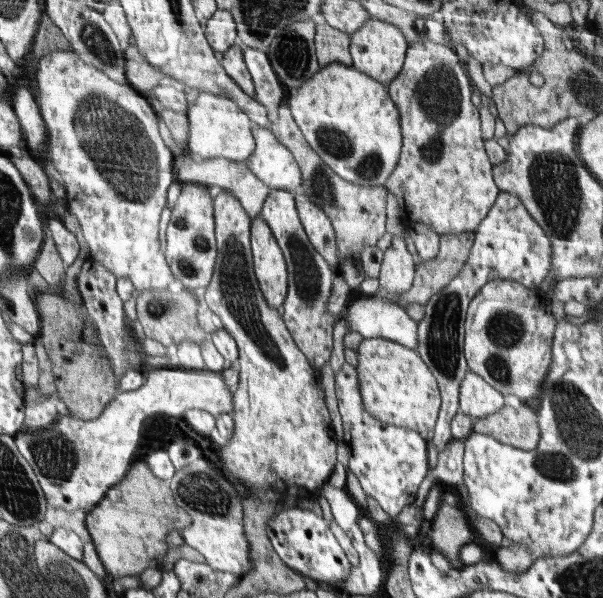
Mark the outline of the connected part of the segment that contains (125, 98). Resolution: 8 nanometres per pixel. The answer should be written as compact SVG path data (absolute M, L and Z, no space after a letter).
M58 49L47 52L38 59L35 68L36 84L39 88L38 107L44 125L48 129L48 160L52 161L54 168L60 174L64 182L64 197L66 208L78 219L82 234L88 249L90 249L90 261L100 263L107 268L116 278L127 278L132 281L133 287L139 292L144 290L160 291L167 290L168 285L174 281L175 275L171 271L170 264L166 264L166 258L160 250L160 240L158 240L158 224L160 224L160 212L166 206L166 190L174 182L172 178L172 152L170 148L162 142L160 132L158 132L158 120L154 110L150 108L148 100L142 96L136 96L132 86L124 86L119 81L109 77L107 73L96 68L94 65L83 61L76 53L70 50Z

